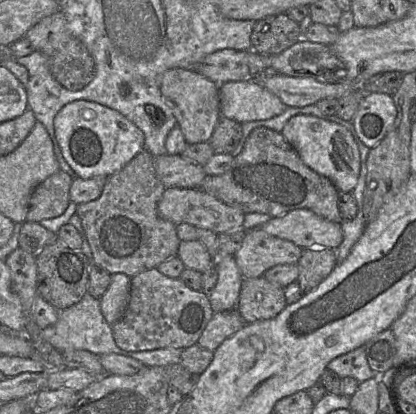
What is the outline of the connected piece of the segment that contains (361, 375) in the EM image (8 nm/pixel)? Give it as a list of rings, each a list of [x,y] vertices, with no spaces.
[[[360,346],[328,363],[327,369],[335,372],[341,379],[352,377],[359,383],[384,374],[373,371],[367,361],[365,346]]]

